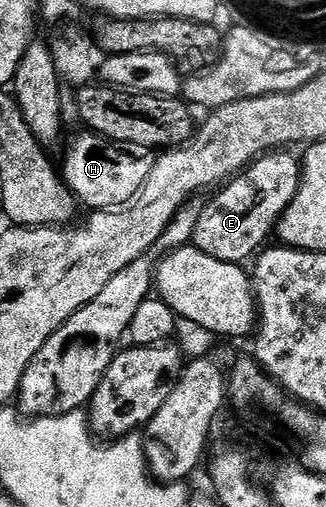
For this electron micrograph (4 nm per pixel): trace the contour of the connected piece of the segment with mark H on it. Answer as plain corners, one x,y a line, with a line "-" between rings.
84,130
76,135
80,134
81,136
76,136
69,142
68,149
64,152
64,168
62,164
62,179
76,195
77,201
83,207
85,204
88,210
115,210
131,204
148,178
149,161
144,161
140,156
131,156
128,153
131,151
117,146
113,141
91,130

